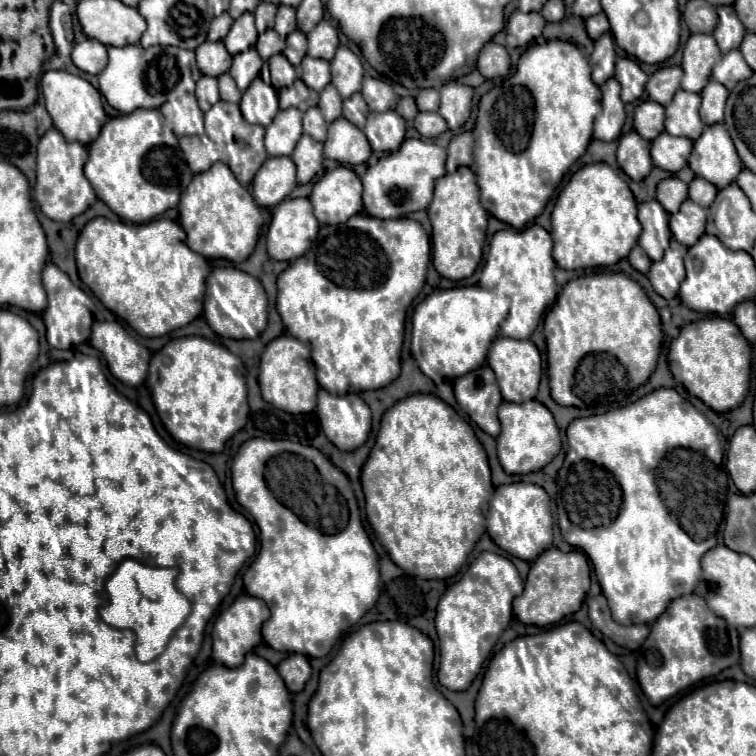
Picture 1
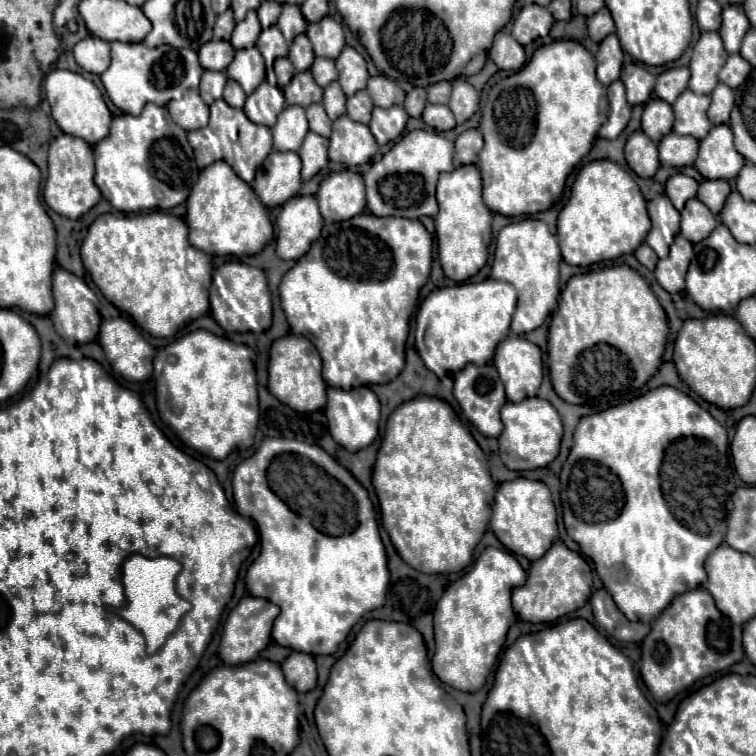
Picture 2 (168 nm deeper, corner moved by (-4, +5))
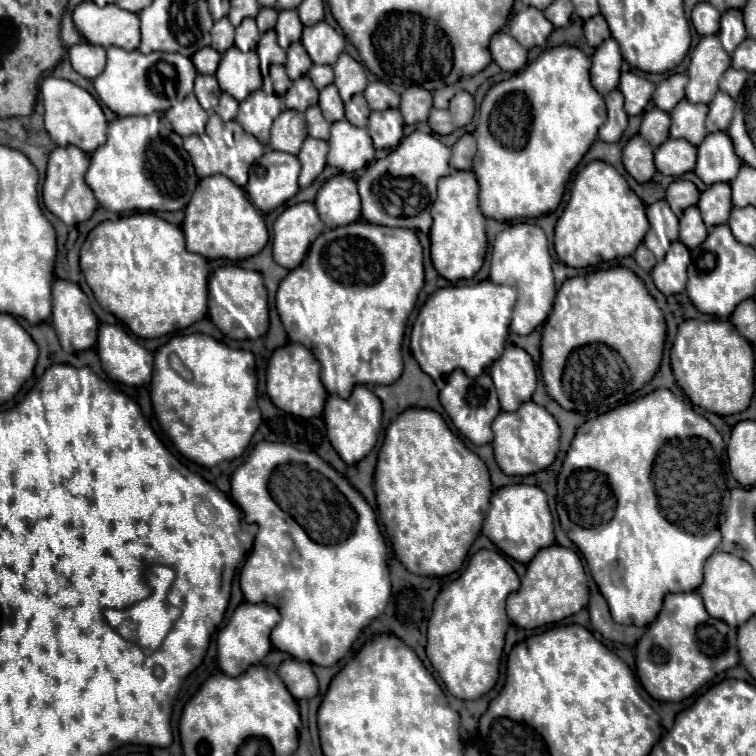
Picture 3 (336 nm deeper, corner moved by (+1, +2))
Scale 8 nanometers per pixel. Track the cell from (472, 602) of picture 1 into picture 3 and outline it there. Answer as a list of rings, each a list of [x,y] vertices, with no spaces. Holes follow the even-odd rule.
[[[479,550],[471,556],[465,572],[449,586],[445,586],[435,604],[433,614],[429,618],[429,632],[427,632],[427,658],[447,684],[447,690],[461,700],[477,700],[487,694],[499,680],[499,666],[505,646],[505,632],[509,628],[509,618],[505,614],[505,600],[511,592],[520,588],[520,579],[511,564],[495,550]]]

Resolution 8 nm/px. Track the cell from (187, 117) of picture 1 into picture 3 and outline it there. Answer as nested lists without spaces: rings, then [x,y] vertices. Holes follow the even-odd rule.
[[[189,94],[183,102],[171,106],[165,116],[179,136],[201,136],[205,132],[207,112],[199,106],[193,94]]]

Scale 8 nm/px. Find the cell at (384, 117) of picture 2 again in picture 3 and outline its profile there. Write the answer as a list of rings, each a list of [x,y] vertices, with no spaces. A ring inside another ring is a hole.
[[[399,110],[371,112],[367,132],[373,138],[375,148],[395,148],[403,136],[401,112]]]

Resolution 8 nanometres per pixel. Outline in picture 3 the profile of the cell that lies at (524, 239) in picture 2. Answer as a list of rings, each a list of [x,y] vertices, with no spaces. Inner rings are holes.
[[[511,224],[503,232],[497,234],[493,242],[491,254],[491,282],[507,284],[517,290],[517,304],[513,308],[511,332],[515,334],[531,334],[537,326],[541,326],[551,312],[555,300],[555,284],[552,271],[553,259],[549,254],[549,244],[545,232],[537,224]]]

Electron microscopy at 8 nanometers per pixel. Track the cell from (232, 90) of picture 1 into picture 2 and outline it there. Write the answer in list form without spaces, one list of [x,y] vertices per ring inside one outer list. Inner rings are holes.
[[[228,77],[226,81],[226,87],[224,87],[224,101],[232,107],[242,107],[244,101],[246,101],[246,93],[240,89],[240,85],[236,81],[232,81]]]

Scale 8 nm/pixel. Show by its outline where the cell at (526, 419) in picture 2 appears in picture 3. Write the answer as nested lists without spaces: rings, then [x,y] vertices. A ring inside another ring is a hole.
[[[525,402],[515,412],[499,412],[493,424],[493,450],[499,468],[507,476],[527,476],[549,468],[559,452],[559,426],[539,404]]]

